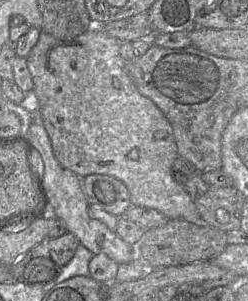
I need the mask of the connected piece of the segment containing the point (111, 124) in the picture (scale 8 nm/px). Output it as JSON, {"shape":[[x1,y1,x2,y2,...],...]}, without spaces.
{"shape":[[93,27,73,39,58,39,41,32,39,40,25,58,33,80,30,103,42,120,60,165,80,178,102,174,122,181,129,190,132,206,153,208,170,220,203,223,195,200,173,176,178,147,171,123,162,110,142,95,132,81,120,55,121,43,100,27]]}

